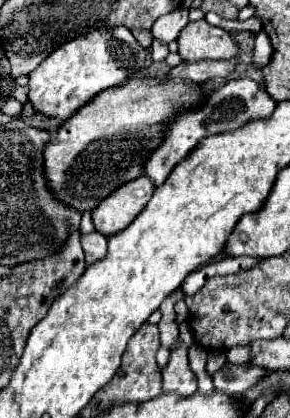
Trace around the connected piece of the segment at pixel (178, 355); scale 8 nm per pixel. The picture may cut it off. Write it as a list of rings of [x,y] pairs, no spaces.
[[[183,342],[171,350],[169,364],[163,368],[163,394],[179,394],[183,398],[197,392],[197,378],[189,368],[187,346]]]

